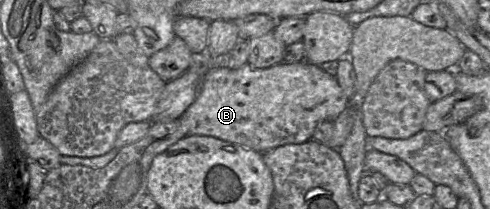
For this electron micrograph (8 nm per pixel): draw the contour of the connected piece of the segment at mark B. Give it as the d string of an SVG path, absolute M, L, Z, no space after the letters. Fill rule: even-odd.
M300 61L294 63L281 62L272 67L265 69L256 69L248 63L238 69L229 69L226 66L213 66L204 75L195 101L179 118L182 129L185 131L185 136L188 135L203 135L216 137L218 139L239 144L247 149L258 152L266 152L273 148L286 144L301 144L313 139L313 133L316 126L324 121L335 120L348 106L349 99L344 94L334 75L323 70L321 67L314 65L308 61Z

